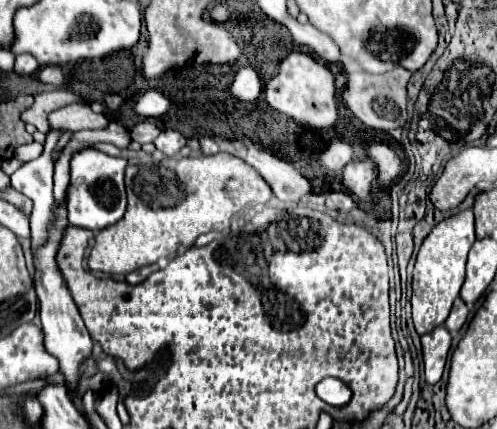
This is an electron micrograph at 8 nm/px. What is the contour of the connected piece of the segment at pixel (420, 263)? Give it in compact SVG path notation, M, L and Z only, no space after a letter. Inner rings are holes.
M462 210L458 214L448 216L440 224L432 228L432 232L424 238L420 252L414 264L414 280L412 280L411 313L414 318L416 332L428 334L436 326L442 326L450 314L452 302L460 294L460 286L466 278L466 256L470 246L474 244L474 214L472 210Z

